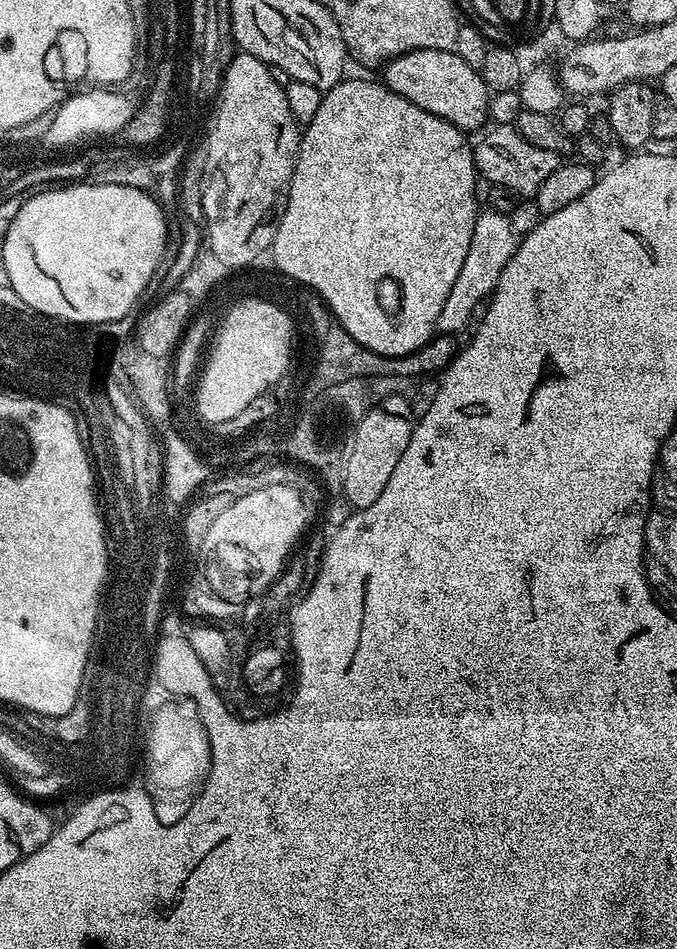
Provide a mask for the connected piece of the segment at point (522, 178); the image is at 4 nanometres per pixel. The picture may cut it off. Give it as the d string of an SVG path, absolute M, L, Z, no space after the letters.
M496 124L492 126L492 129L490 128L483 133L485 136L480 141L475 141L474 144L477 173L483 179L485 176L489 185L497 184L514 190L517 197L535 197L542 182L546 182L546 178L550 178L550 174L554 174L554 170L558 170L562 156L556 152L531 145L511 124Z

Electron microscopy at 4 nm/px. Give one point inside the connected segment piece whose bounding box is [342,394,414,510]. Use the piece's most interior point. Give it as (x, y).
(383, 438)

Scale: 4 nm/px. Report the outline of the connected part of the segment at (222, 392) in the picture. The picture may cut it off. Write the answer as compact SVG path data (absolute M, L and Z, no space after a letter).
M240 298L224 323L221 343L211 343L214 346L212 363L207 367L204 380L194 388L194 408L203 410L209 419L215 421L229 417L236 420L243 417L243 412L271 384L285 379L282 365L284 360L288 360L288 352L291 350L288 320L281 312L275 312L270 304L255 304L251 298Z

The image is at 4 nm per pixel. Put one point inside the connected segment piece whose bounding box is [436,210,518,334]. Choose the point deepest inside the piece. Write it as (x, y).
(493, 243)

